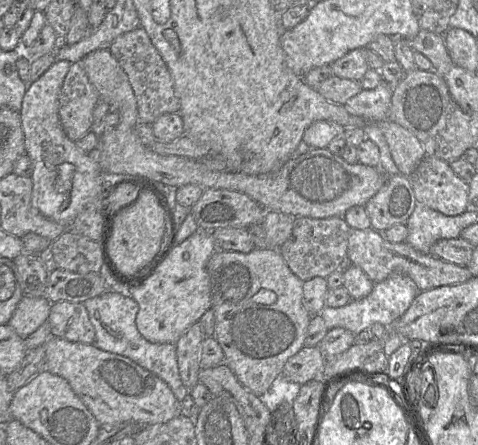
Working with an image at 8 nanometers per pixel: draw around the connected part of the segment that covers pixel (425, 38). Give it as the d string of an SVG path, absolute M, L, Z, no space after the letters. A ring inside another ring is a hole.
M420 29L413 39L406 42L413 51L418 51L431 61L440 77L443 78L452 67L453 62L446 50L443 35Z

